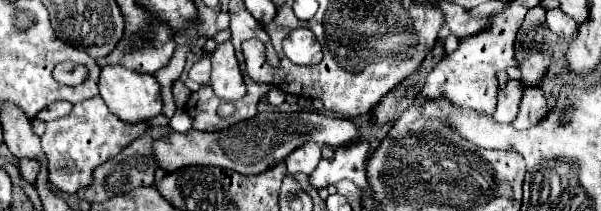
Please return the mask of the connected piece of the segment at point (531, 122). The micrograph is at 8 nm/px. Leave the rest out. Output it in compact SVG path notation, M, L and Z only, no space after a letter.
M525 88L523 90L523 100L519 104L519 114L513 120L513 126L519 130L533 128L541 124L547 116L547 98L539 88Z

